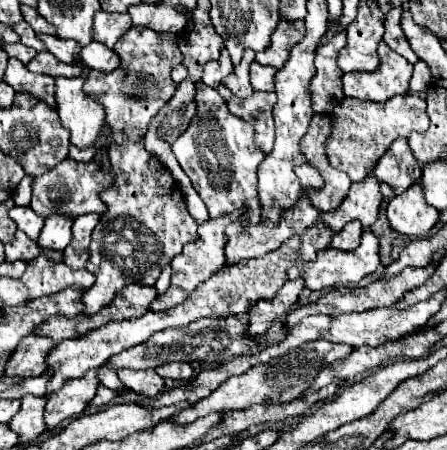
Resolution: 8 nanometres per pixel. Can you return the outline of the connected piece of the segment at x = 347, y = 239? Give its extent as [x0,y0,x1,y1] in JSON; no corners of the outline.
[330,222,362,250]

